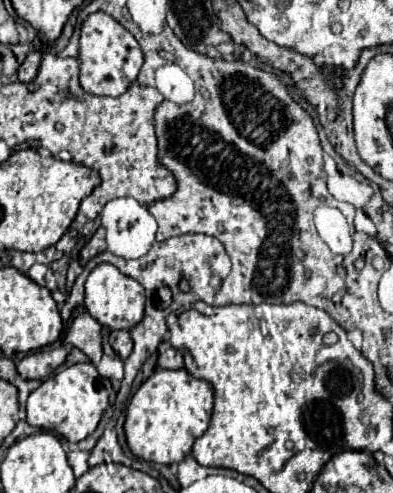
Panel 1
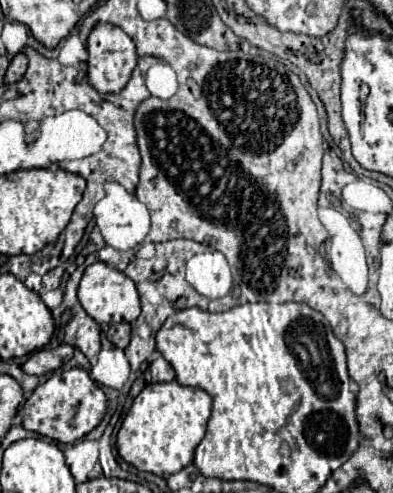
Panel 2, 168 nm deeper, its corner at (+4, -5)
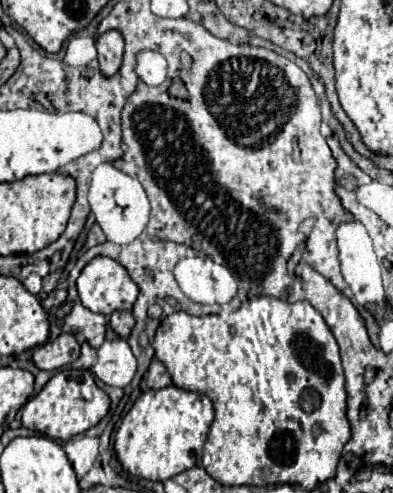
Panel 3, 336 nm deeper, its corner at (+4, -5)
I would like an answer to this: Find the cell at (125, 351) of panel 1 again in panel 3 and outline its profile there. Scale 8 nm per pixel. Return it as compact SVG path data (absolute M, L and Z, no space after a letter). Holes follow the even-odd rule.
M124 311L124 313L112 313L110 317L110 327L122 337L122 339L128 339L132 327L134 327L134 317L130 311Z

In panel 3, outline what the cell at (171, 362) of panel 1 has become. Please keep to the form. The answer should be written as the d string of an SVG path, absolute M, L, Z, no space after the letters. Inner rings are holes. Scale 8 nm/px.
M154 359L150 363L150 369L146 373L146 383L148 383L150 389L162 389L162 387L172 385L172 379L170 379L170 375L168 375L168 371L166 371L162 361Z

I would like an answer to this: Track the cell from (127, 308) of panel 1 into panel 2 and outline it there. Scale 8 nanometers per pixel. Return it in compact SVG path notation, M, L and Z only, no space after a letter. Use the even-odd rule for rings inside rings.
M98 261L90 267L86 267L80 287L78 287L78 297L80 303L84 305L84 311L96 319L100 325L112 325L112 323L132 323L136 321L136 317L140 315L140 299L138 299L138 291L132 279L128 279L122 271Z

